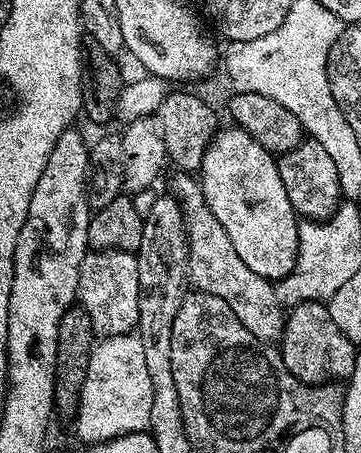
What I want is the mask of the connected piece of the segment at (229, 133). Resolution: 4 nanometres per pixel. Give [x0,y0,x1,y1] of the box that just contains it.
[197,126,300,282]

